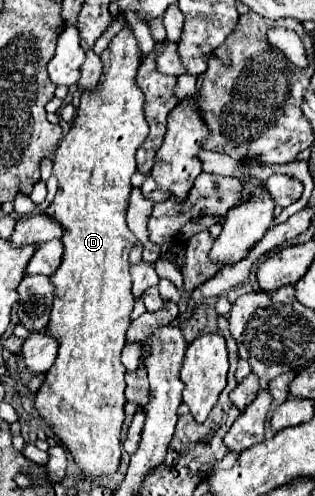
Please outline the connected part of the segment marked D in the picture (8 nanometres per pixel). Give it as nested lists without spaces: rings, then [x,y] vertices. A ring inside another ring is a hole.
[[[124,27],[112,37],[110,45],[100,55],[104,73],[94,91],[80,97],[80,107],[72,121],[70,131],[56,147],[54,175],[58,179],[58,191],[54,201],[44,209],[48,217],[58,221],[64,229],[62,245],[64,257],[56,273],[50,275],[54,285],[54,303],[46,333],[58,341],[58,355],[42,381],[34,407],[48,423],[60,445],[66,447],[84,477],[110,477],[120,465],[120,437],[124,423],[124,389],[126,369],[120,361],[120,353],[126,345],[126,331],[130,327],[130,311],[134,307],[132,277],[128,253],[138,241],[126,225],[126,211],[130,199],[130,177],[136,173],[136,151],[148,137],[148,123],[144,119],[144,95],[136,89],[136,71],[140,67],[140,51],[130,27]]]

